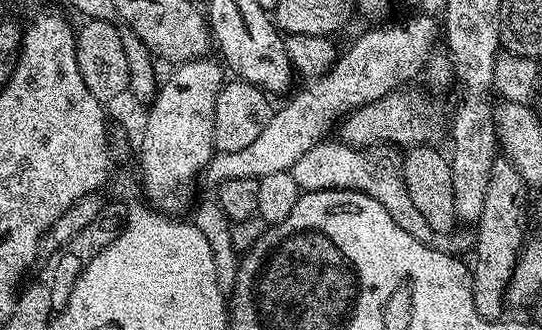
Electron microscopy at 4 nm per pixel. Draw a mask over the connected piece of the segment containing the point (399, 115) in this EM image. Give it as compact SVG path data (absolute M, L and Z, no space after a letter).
M398 88L392 94L375 100L370 106L360 106L340 123L340 141L354 147L375 147L388 144L396 148L412 148L437 144L446 133L447 118L429 98L413 88Z

